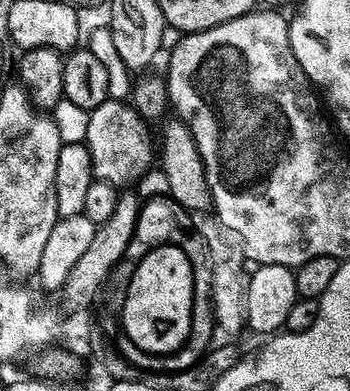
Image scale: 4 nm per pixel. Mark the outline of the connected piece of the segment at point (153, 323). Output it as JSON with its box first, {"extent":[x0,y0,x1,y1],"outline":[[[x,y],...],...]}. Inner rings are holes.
{"extent":[120,245,193,355],"outline":[[[156,245],[136,263],[127,289],[126,303],[120,313],[120,330],[146,355],[162,355],[177,351],[189,335],[192,311],[193,263],[181,247]]]}

